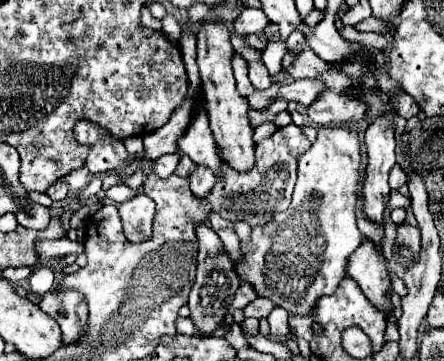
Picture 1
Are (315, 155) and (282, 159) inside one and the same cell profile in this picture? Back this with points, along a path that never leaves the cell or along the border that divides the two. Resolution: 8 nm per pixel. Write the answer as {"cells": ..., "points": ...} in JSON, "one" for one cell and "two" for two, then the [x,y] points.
{"cells":"two","points":[[251,227],[263,226],[271,222],[277,213],[288,208],[297,180],[298,158],[310,148],[311,144]]}

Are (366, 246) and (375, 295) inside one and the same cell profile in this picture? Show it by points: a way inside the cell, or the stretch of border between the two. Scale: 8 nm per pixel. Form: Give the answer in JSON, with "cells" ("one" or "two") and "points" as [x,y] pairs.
{"cells":"one","points":[[372,271]]}

